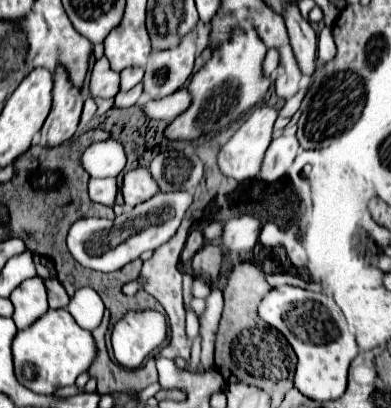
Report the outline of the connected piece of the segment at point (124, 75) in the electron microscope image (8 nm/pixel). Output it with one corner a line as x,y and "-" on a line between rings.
132,67
132,69
124,69
120,73
120,91
128,91
134,85
138,85
142,81
144,69
142,67

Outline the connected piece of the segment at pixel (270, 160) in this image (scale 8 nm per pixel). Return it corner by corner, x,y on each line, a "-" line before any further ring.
282,135
278,139
274,139
268,147
268,151
264,153
262,159
262,167
258,177
262,181
278,181
282,175
286,175
286,171
290,169
296,153
298,153
298,139
294,135

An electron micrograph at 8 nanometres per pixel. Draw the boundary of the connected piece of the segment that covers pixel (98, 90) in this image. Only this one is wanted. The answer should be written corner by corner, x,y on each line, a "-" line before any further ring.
100,57
90,73
90,95
112,99
118,93
118,73
110,69
108,59

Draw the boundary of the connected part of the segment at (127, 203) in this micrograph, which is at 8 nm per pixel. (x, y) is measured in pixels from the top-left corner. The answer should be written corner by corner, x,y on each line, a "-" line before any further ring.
148,169
128,171
122,179
122,185
120,185
120,193
124,197
124,207
126,209
150,199
154,195
154,191
158,191
158,185
152,179
152,175
148,173

